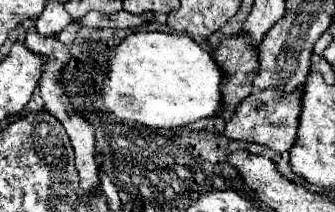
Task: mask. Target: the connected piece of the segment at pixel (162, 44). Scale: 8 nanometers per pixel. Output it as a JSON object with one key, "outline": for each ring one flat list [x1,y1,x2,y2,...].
{"outline":[[135,31,131,35,127,35,125,39,121,39,119,45,115,45,109,53,107,53,107,75,103,79,103,103,105,107,119,119,119,121,135,121,147,127,159,127,159,129,175,129,175,127,183,127,187,123,193,123,197,119,205,119,205,117,213,117,217,111,223,109,221,105,221,81,223,81,223,71,219,71,215,59,201,49,189,35,177,35,177,33,147,33,147,31]]}

